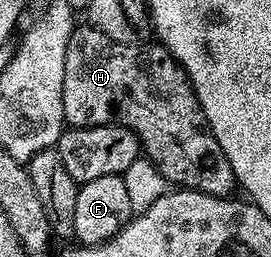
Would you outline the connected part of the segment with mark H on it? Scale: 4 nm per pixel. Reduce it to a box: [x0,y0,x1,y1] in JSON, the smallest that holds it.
[62,27,236,197]

